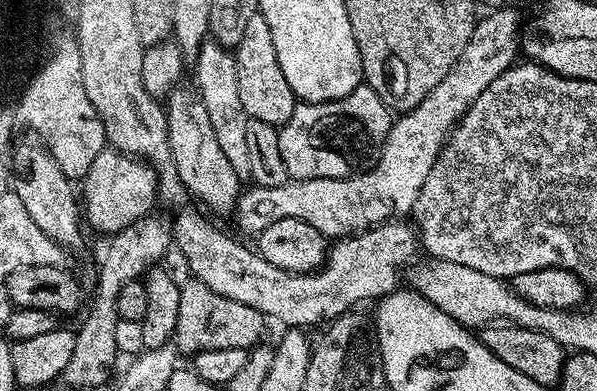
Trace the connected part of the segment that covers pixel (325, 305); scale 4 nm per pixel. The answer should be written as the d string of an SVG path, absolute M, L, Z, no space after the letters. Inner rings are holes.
M181 211L172 216L171 222L173 243L181 250L192 278L207 285L207 289L215 289L219 297L231 297L231 301L251 305L266 320L278 319L289 329L310 329L316 323L338 319L344 311L361 305L364 299L376 301L398 290L403 268L416 260L419 252L416 230L408 222L390 221L336 240L328 248L324 264L316 271L288 271L271 265L252 246L244 247L240 238L224 235L197 211Z

